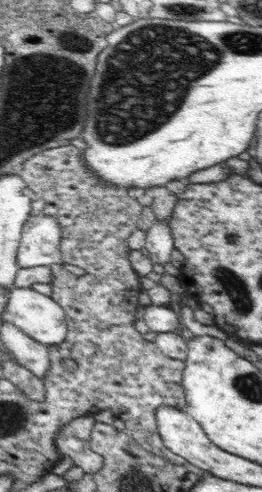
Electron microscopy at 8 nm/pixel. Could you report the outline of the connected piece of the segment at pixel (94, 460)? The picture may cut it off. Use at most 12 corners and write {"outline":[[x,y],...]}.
{"outline":[[92,415],[61,428],[56,449],[84,473],[104,467],[104,458],[90,449]]}

